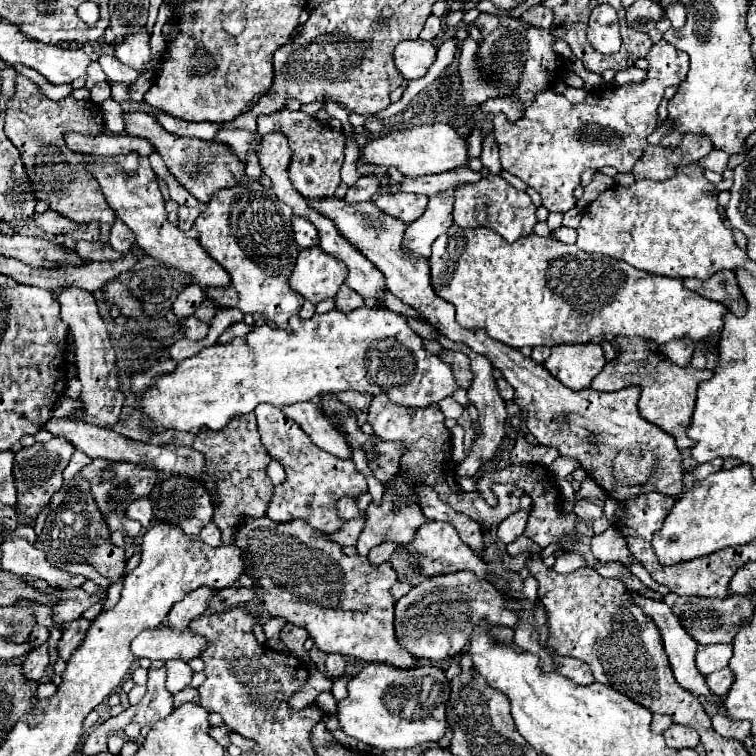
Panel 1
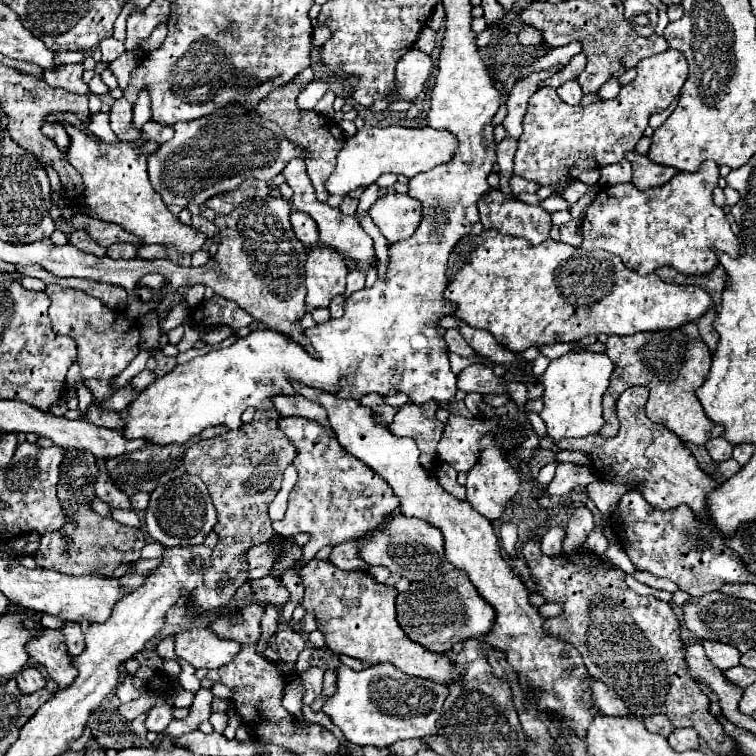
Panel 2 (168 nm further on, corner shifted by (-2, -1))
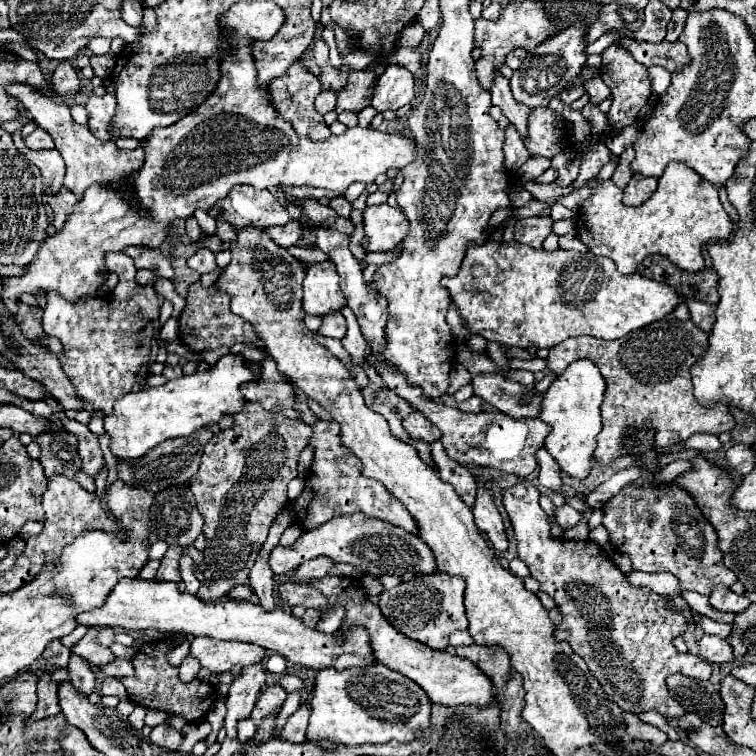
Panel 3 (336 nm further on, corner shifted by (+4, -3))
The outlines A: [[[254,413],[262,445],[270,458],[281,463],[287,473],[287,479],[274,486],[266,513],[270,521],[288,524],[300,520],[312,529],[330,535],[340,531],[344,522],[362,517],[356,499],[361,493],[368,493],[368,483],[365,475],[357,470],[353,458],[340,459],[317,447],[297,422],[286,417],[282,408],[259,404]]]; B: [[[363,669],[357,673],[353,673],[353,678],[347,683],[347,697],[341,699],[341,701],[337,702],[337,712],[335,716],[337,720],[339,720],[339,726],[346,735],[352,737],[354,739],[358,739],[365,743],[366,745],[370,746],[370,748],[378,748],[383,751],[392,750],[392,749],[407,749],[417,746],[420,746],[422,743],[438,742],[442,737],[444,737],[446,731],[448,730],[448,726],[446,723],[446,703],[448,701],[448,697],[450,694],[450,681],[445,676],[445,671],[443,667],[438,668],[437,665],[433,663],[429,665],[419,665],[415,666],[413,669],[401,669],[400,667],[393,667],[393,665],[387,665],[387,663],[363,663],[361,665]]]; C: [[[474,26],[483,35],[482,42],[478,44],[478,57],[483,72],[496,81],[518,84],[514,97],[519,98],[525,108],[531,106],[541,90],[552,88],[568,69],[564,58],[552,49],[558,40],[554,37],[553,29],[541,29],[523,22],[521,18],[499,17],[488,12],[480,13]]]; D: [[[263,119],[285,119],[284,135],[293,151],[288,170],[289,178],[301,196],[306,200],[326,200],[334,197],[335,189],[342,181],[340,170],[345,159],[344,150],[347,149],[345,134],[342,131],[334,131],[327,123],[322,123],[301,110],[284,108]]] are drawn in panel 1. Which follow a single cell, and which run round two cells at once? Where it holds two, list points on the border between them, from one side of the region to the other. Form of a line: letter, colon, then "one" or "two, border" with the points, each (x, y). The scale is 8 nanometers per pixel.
A: two, border (355, 500), (352, 497), (343, 496), (336, 503), (336, 513), (344, 521)
B: one
C: one
D: one

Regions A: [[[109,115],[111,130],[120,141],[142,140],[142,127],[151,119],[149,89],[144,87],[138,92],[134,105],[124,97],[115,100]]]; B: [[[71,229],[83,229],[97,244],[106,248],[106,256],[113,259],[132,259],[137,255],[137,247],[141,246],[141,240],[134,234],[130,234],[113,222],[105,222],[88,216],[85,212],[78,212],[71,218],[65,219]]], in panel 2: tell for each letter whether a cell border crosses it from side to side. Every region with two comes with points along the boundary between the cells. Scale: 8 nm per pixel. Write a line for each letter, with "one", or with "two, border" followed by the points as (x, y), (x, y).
A: two, border (133, 105), (132, 123), (141, 129)
B: two, border (136, 247), (129, 242), (115, 241), (106, 248)

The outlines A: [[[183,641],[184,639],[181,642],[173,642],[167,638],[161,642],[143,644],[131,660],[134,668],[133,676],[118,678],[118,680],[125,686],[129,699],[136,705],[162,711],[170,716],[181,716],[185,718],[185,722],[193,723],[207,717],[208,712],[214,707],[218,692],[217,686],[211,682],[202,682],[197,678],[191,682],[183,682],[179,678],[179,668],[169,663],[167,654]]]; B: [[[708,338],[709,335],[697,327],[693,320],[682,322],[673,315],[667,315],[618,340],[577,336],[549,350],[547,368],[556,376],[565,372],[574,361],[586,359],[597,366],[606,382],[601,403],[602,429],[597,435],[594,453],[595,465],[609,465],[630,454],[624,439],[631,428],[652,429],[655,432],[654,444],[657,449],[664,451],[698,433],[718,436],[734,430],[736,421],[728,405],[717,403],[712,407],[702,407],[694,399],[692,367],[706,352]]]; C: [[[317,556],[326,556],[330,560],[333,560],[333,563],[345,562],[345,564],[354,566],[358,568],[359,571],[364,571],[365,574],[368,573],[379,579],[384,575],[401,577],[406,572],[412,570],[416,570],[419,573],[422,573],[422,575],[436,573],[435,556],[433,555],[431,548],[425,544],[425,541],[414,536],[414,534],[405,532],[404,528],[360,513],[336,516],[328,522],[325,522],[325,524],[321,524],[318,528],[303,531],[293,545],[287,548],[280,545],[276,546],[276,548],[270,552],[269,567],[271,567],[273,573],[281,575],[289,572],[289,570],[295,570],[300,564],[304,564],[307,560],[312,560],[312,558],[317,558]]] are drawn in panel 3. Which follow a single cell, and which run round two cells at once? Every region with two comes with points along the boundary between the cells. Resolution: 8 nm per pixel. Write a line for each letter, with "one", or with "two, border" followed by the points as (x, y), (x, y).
A: one
B: one
C: one

